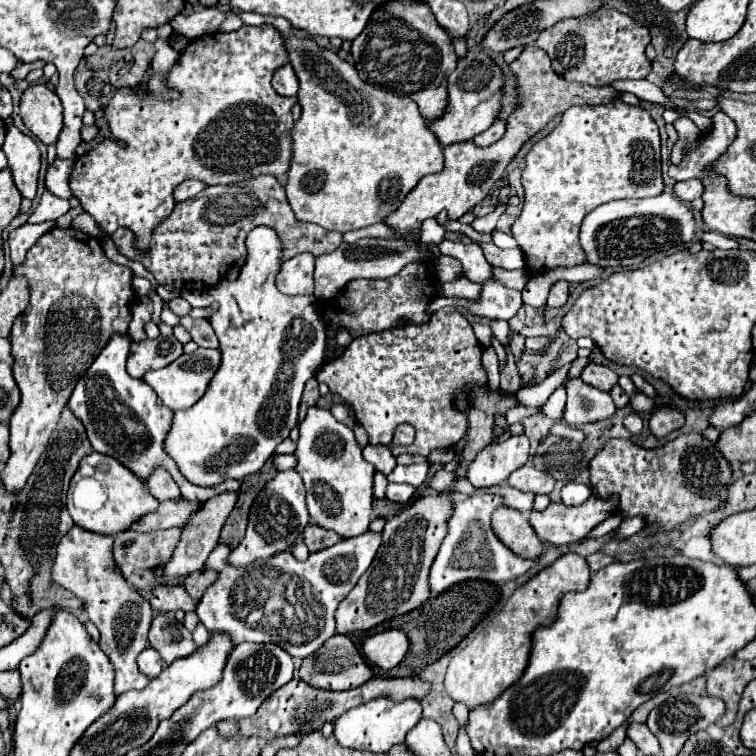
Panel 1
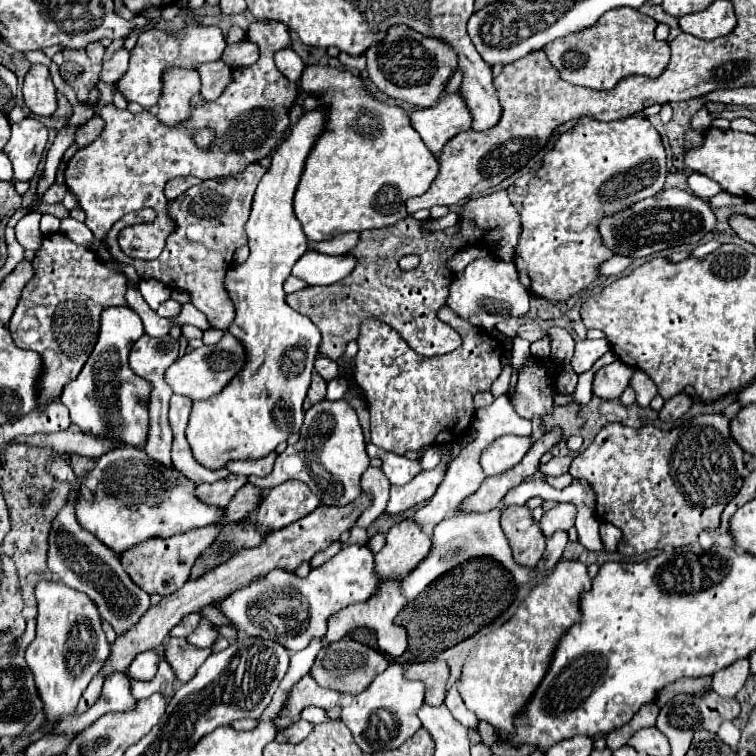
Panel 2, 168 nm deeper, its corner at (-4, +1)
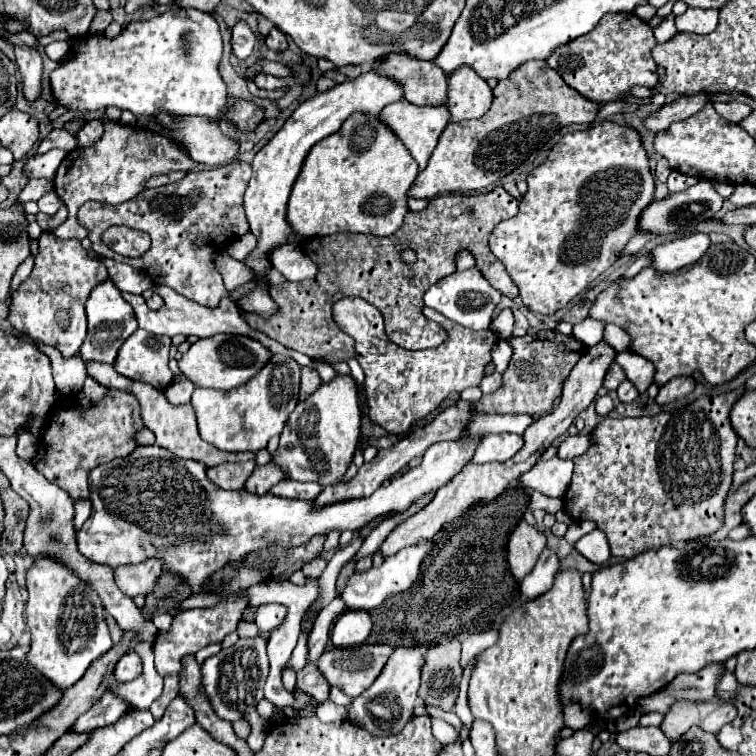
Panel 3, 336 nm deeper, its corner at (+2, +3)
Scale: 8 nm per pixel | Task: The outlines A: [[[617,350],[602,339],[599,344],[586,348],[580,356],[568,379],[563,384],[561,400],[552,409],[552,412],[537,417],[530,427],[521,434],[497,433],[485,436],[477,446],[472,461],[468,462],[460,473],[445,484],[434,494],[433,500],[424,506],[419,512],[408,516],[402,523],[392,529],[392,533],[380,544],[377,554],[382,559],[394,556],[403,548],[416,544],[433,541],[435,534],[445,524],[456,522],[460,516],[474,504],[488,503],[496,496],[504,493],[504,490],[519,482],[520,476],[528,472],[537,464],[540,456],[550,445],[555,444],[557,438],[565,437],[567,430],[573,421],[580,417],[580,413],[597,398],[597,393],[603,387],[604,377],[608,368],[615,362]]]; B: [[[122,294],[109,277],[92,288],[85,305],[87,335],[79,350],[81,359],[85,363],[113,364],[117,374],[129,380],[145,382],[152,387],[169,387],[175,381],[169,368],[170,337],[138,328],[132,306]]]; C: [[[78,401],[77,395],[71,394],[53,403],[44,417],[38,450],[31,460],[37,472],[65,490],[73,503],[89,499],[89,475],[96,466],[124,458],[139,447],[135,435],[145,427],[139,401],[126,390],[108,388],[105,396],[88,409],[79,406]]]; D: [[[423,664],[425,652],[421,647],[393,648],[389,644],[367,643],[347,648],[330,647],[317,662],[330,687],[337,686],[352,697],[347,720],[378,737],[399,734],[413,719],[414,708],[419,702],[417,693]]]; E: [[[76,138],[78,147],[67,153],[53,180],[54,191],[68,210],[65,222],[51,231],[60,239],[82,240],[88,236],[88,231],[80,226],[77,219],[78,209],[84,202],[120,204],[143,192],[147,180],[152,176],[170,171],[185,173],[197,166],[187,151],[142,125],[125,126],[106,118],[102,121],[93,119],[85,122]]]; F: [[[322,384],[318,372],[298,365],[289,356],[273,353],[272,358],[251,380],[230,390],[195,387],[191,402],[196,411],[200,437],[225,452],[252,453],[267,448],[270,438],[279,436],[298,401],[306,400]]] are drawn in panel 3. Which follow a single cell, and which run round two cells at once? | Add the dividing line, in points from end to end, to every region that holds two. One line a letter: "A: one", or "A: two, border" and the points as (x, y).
A: two, border (523, 435), (523, 445), (508, 459), (503, 461), (487, 461), (485, 463), (471, 461)
B: two, border (138, 328), (121, 344), (113, 363)
C: one
D: two, border (393, 648), (373, 682), (360, 695), (352, 698)
E: two, border (102, 120), (102, 135), (94, 143), (78, 147)
F: two, border (301, 367), (298, 387), (299, 400)

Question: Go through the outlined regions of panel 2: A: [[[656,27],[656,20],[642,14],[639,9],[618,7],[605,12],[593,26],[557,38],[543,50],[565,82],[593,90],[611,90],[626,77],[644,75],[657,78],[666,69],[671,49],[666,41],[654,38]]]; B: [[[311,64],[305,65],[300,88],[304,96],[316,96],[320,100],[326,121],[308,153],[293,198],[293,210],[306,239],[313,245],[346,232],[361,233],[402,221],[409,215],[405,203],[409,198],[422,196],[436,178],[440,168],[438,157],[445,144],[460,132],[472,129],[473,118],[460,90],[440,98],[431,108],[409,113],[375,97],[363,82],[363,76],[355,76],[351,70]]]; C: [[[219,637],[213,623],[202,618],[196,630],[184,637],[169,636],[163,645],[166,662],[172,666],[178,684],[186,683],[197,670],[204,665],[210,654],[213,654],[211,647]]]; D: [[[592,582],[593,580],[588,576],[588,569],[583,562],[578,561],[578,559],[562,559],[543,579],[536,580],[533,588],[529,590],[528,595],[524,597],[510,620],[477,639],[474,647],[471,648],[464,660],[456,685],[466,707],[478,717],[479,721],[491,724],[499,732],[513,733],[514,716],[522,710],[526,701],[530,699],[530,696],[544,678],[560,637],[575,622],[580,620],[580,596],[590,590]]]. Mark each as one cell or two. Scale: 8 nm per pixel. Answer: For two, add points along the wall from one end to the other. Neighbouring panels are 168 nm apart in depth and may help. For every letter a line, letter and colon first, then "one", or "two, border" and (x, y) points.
A: one
B: two, border (409, 113), (408, 117), (413, 129), (426, 147), (437, 157)
C: two, border (187, 638), (191, 644), (199, 648), (210, 647)
D: one

